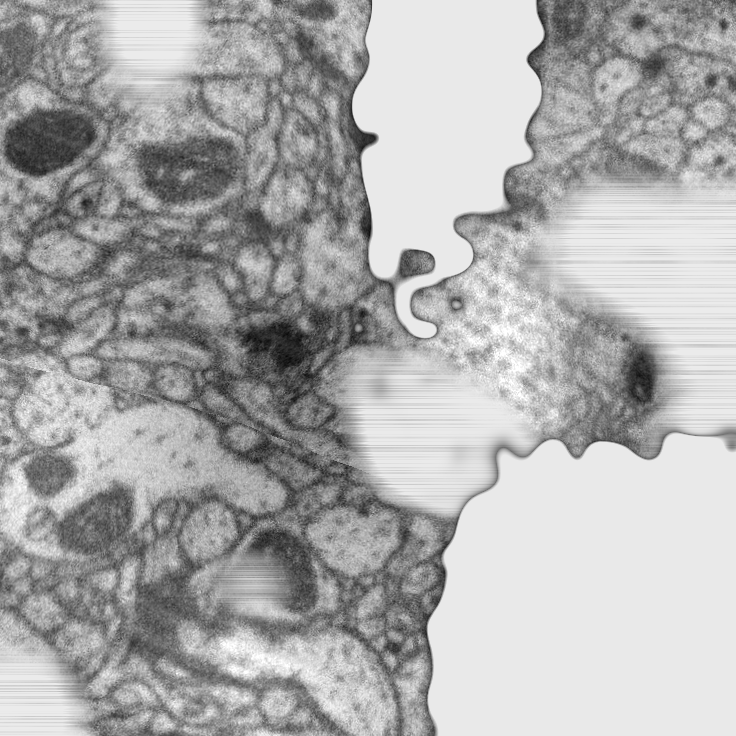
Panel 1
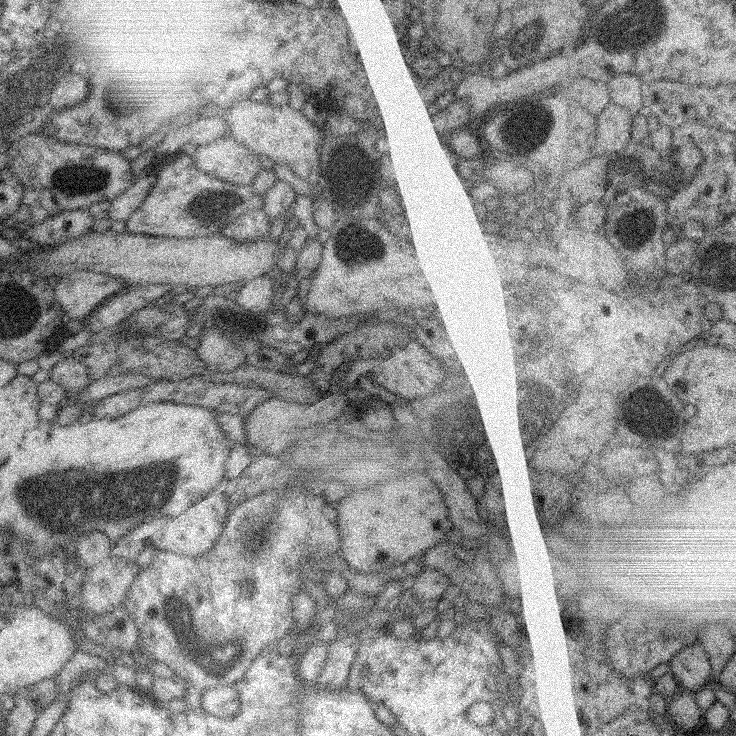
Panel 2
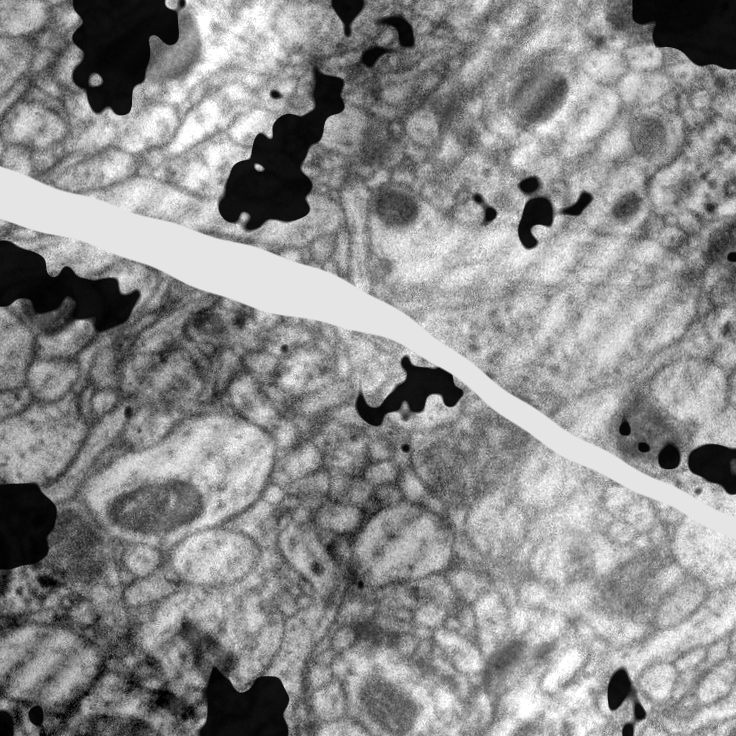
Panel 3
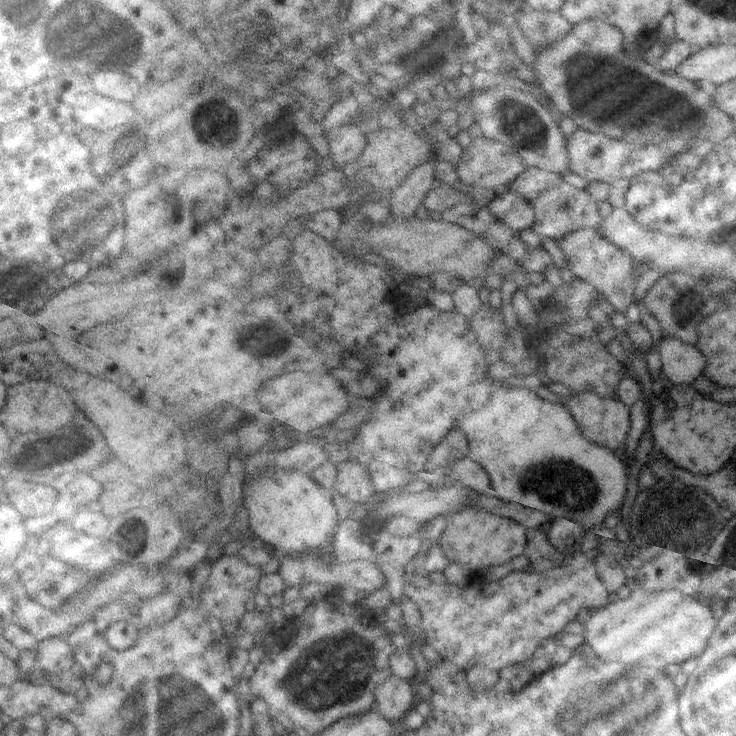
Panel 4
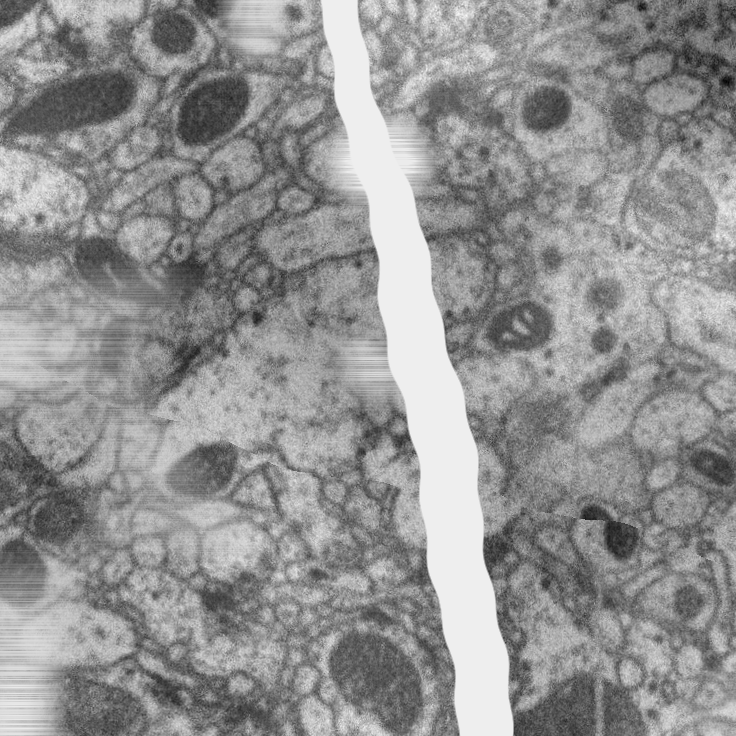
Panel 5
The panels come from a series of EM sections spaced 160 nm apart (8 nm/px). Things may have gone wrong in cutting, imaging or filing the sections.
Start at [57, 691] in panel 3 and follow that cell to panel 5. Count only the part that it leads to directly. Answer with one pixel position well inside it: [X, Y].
[78, 634]

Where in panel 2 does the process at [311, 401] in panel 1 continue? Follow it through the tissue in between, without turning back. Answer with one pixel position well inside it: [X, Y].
[274, 422]

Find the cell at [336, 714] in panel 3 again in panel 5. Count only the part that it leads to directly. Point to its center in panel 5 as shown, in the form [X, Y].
[315, 722]

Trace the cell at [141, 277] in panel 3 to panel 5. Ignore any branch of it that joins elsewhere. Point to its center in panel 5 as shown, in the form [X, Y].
[142, 240]

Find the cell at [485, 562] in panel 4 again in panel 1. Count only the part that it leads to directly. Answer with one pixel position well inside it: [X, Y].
[210, 531]

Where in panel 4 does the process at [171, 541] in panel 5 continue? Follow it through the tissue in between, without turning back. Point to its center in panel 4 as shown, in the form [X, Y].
[541, 554]

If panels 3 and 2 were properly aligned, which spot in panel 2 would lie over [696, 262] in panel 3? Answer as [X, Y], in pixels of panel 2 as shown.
[702, 284]

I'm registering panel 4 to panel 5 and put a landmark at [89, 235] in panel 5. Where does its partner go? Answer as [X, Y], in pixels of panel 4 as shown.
[634, 243]

